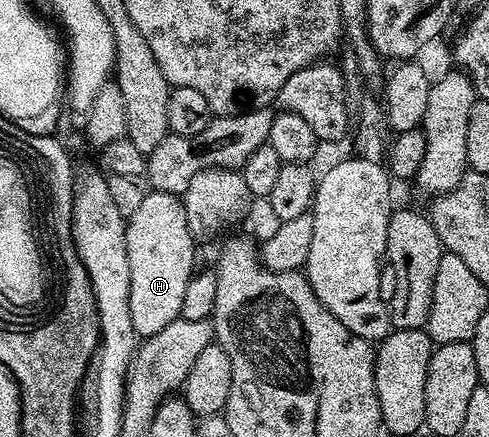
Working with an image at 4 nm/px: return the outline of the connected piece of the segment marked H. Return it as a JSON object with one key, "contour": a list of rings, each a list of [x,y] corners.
{"contour":[[[147,192],[136,214],[126,220],[130,309],[132,326],[139,337],[160,334],[168,322],[179,319],[184,289],[196,271],[194,247],[196,241],[189,232],[181,199],[173,192]]]}

